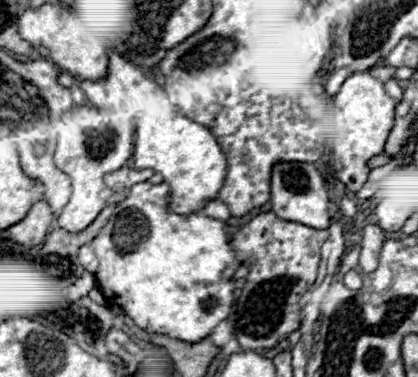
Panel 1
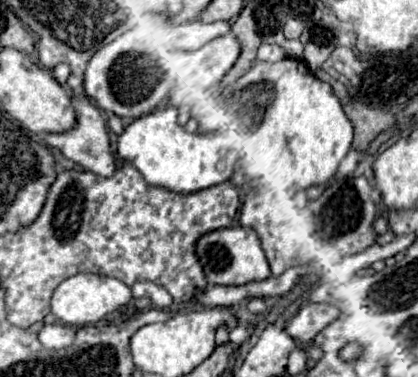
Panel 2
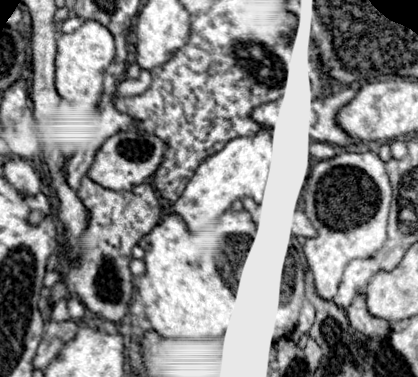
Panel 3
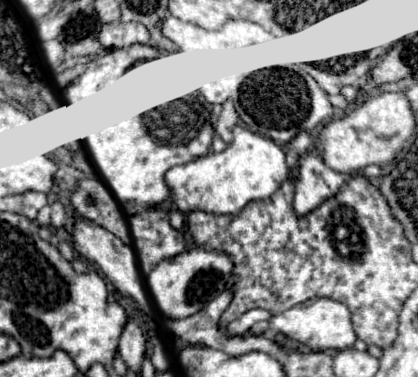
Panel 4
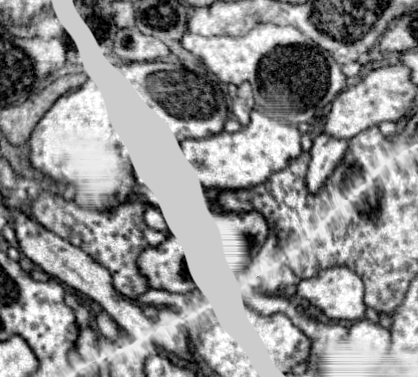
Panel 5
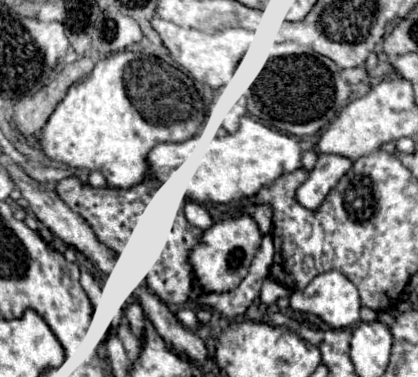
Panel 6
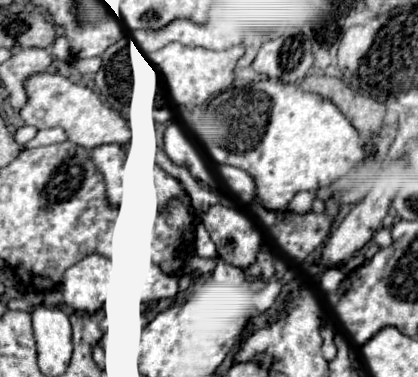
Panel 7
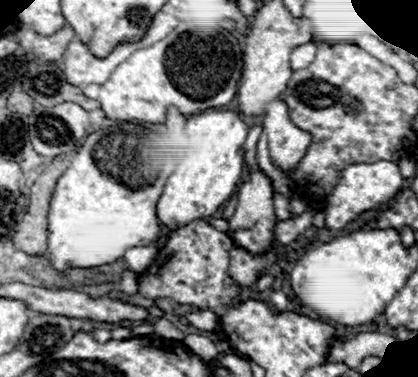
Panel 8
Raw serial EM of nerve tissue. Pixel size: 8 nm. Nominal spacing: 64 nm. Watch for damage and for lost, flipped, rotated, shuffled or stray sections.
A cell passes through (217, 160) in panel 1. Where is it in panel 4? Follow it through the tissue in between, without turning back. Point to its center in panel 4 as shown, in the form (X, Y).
(250, 166)

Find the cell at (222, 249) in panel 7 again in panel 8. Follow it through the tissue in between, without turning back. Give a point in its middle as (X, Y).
(252, 223)

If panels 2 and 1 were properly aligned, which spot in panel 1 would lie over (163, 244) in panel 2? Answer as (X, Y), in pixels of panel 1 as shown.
(263, 125)

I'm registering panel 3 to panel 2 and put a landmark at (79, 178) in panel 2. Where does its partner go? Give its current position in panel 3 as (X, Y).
(277, 87)

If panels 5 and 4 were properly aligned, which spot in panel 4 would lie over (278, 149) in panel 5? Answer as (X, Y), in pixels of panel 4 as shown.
(258, 168)

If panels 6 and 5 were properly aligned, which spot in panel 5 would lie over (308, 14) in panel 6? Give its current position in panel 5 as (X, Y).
(310, 2)

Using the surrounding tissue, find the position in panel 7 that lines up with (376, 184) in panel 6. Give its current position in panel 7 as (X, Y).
(53, 169)

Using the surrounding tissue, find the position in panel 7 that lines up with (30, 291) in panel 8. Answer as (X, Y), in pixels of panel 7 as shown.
(401, 153)

